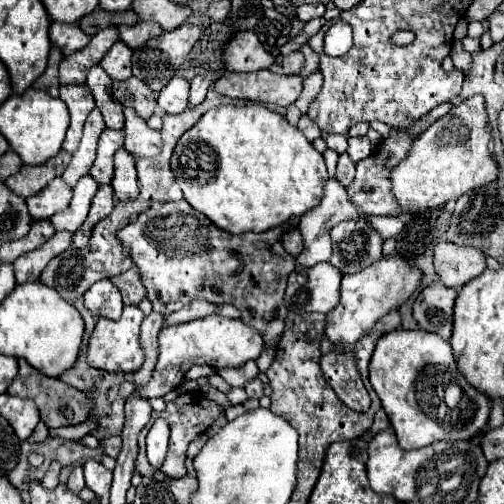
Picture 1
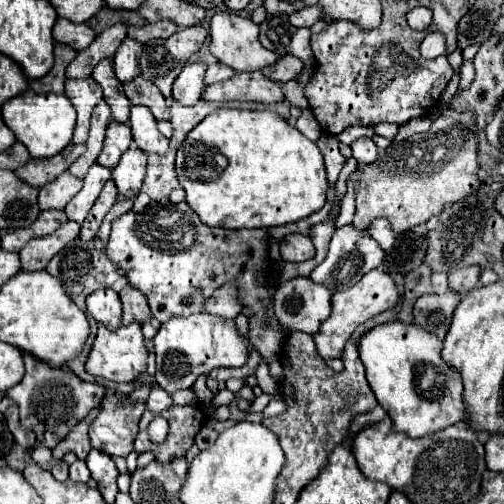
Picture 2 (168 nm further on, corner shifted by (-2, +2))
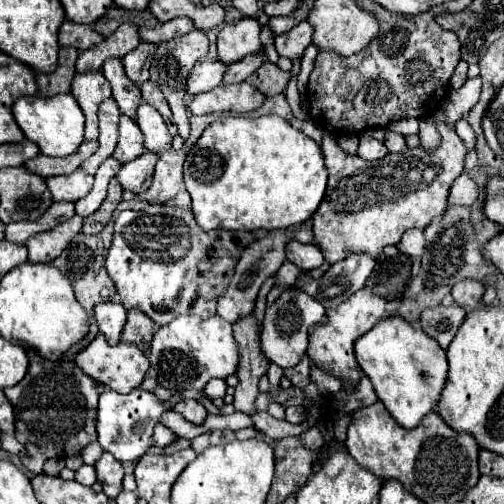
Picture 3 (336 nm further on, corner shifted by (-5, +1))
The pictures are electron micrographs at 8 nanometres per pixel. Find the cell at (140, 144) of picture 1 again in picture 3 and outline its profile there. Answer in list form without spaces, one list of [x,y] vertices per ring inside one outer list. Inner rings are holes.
[[[143,102],[137,108],[137,124],[145,136],[145,148],[149,152],[161,154],[171,148],[171,134],[167,130],[161,114],[147,102]]]

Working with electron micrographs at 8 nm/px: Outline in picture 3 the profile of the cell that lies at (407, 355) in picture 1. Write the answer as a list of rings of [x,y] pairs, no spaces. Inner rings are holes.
[[[401,316],[377,322],[355,342],[355,358],[369,376],[379,400],[389,414],[407,430],[417,428],[421,420],[437,410],[443,386],[447,382],[445,350],[423,330],[413,328]]]

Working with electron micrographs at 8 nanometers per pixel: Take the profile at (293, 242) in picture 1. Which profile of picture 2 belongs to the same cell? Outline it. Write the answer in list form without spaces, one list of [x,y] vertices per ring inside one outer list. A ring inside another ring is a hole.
[[[286,235],[280,243],[280,255],[284,261],[292,261],[292,263],[308,261],[314,257],[314,253],[316,249],[312,239],[304,235]]]

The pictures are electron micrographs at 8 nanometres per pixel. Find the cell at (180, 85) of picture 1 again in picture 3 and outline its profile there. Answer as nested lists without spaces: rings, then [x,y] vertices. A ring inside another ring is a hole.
[[[213,60],[197,62],[191,68],[189,76],[187,76],[187,94],[195,96],[199,92],[209,92],[215,86],[219,86],[221,80],[223,80],[223,70],[225,68],[227,66],[223,62],[219,62],[219,60],[215,60],[215,62]]]

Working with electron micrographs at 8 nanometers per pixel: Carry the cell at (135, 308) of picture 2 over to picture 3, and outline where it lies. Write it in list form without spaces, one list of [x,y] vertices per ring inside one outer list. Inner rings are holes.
[[[129,310],[121,340],[133,342],[139,346],[139,350],[145,350],[145,348],[149,348],[153,334],[155,334],[155,324],[151,322],[151,318],[147,318],[147,314],[143,314],[139,310]]]

